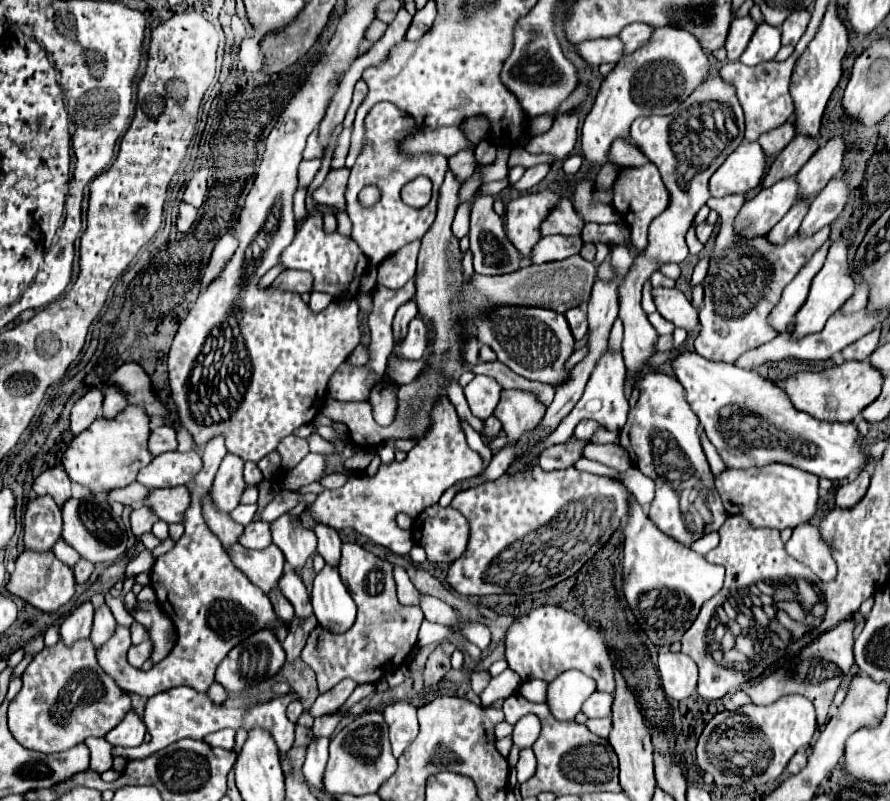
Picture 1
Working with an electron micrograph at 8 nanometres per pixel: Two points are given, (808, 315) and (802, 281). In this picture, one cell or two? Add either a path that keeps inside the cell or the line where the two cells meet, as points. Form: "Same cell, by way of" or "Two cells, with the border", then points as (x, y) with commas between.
Two cells, with the border (794, 321), (797, 312), (807, 301), (813, 278), (821, 270), (827, 259), (832, 241)

